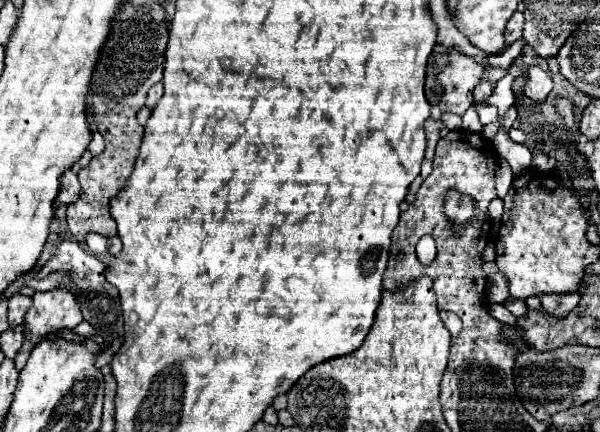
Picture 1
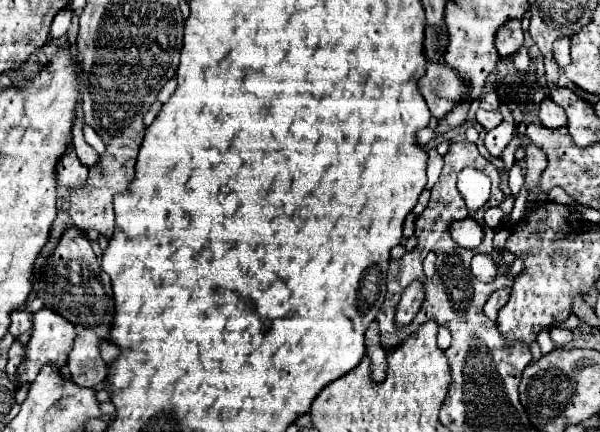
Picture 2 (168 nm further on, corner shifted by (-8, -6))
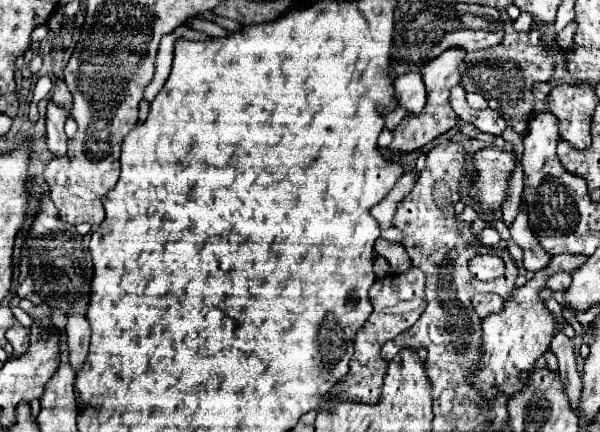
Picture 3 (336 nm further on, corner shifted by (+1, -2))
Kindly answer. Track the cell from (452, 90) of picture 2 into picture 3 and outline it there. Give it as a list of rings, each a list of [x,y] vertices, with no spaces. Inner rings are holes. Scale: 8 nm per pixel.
[[[404,73],[392,81],[392,87],[394,87],[394,99],[396,99],[398,107],[402,107],[410,113],[422,111],[426,91],[424,91],[420,73]]]

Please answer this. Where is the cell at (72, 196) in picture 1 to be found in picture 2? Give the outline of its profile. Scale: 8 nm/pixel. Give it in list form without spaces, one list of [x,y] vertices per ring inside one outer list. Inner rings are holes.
[[[69,151],[61,163],[57,163],[57,183],[69,191],[85,187],[87,167],[77,159],[75,151]]]

